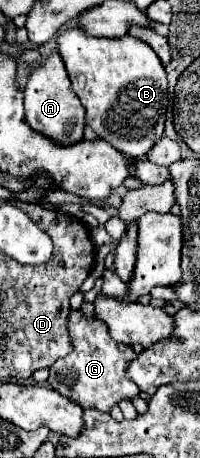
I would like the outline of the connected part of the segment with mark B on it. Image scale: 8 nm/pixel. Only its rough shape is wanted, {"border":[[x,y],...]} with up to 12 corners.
{"border":[[57,39],[87,125],[131,159],[163,137],[167,73],[143,41]]}

